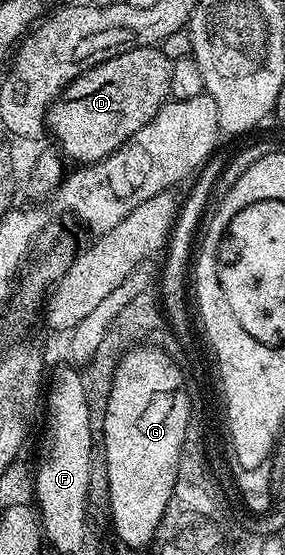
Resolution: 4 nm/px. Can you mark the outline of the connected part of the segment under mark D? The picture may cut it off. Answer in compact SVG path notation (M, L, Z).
M156 46L135 48L129 52L119 53L118 56L111 57L110 60L103 61L102 64L95 65L94 68L87 69L81 76L75 77L73 81L66 88L63 89L62 93L54 102L50 105L47 118L47 131L51 136L54 135L59 142L65 146L64 154L74 159L77 165L88 165L91 163L97 163L101 159L105 159L111 153L115 153L119 148L129 140L132 135L139 133L139 129L143 129L143 125L147 125L155 117L155 113L159 113L159 109L164 103L168 102L170 98L170 87L171 87L171 69L173 68L172 60L160 51Z

